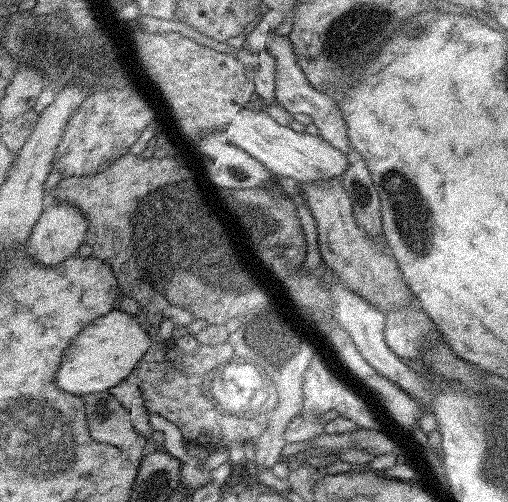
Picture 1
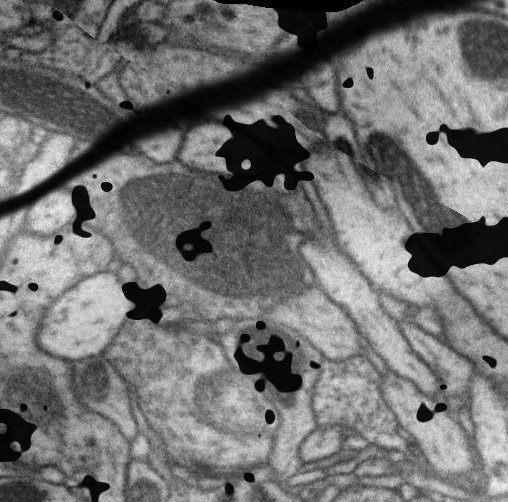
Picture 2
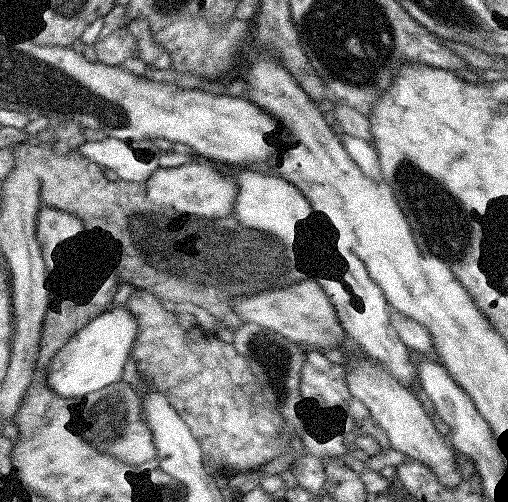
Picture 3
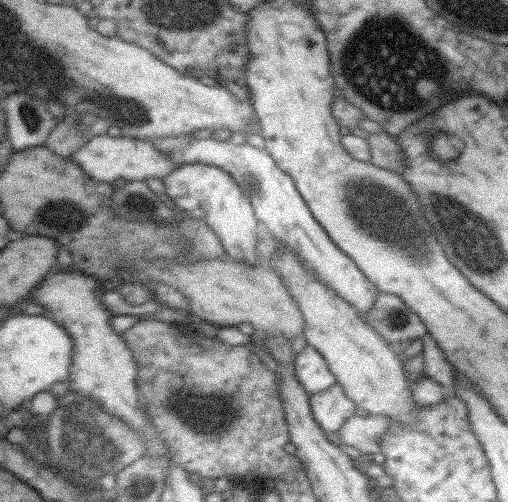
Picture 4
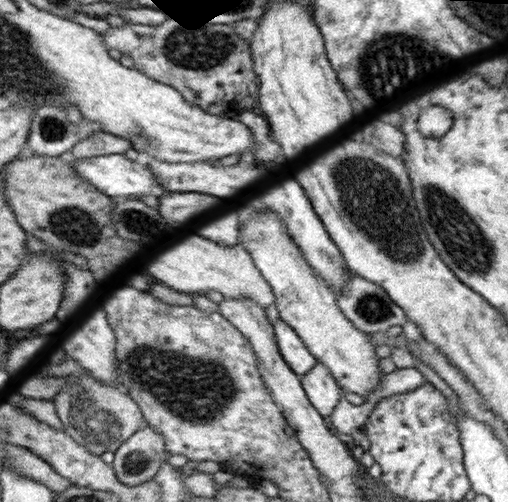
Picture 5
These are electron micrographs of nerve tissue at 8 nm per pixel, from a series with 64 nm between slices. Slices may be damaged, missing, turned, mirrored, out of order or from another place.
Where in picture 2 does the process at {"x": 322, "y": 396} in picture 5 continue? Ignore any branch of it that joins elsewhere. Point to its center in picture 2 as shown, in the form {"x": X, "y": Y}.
{"x": 322, "y": 443}

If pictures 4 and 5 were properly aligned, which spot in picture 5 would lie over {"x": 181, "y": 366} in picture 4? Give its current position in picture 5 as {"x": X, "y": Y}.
{"x": 155, "y": 336}

